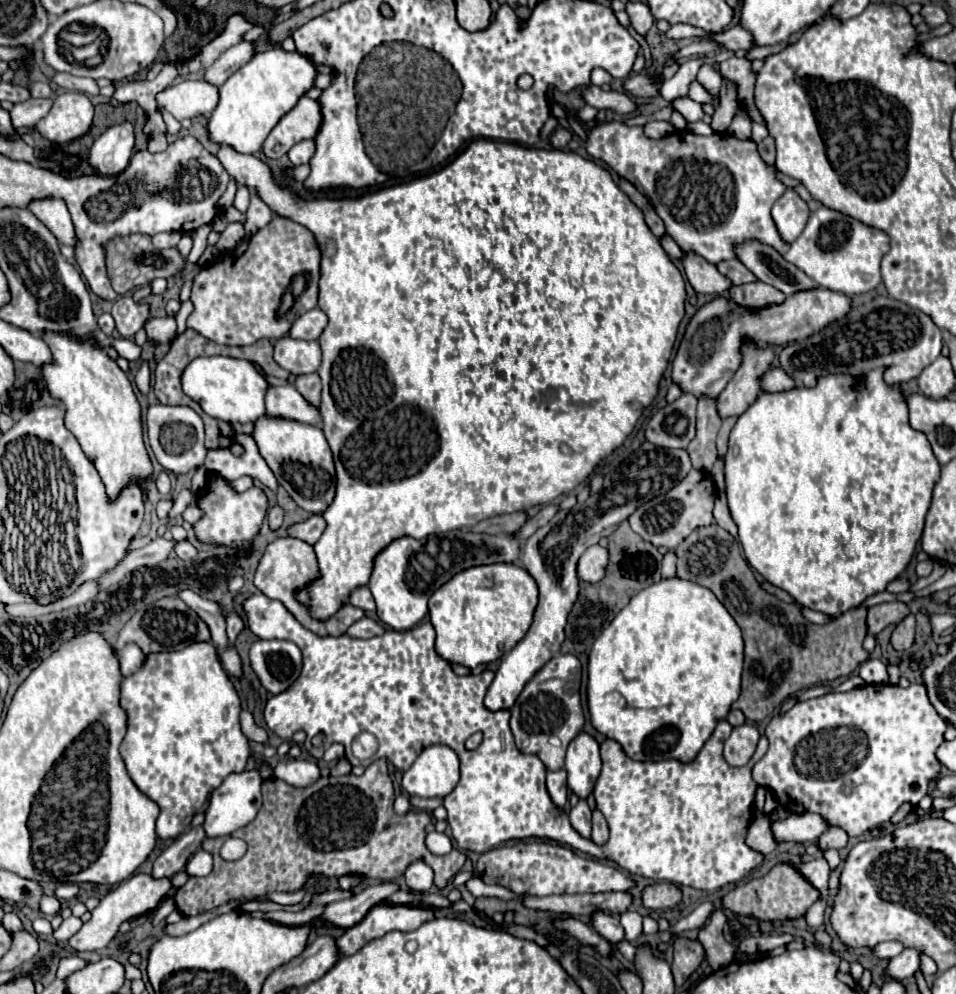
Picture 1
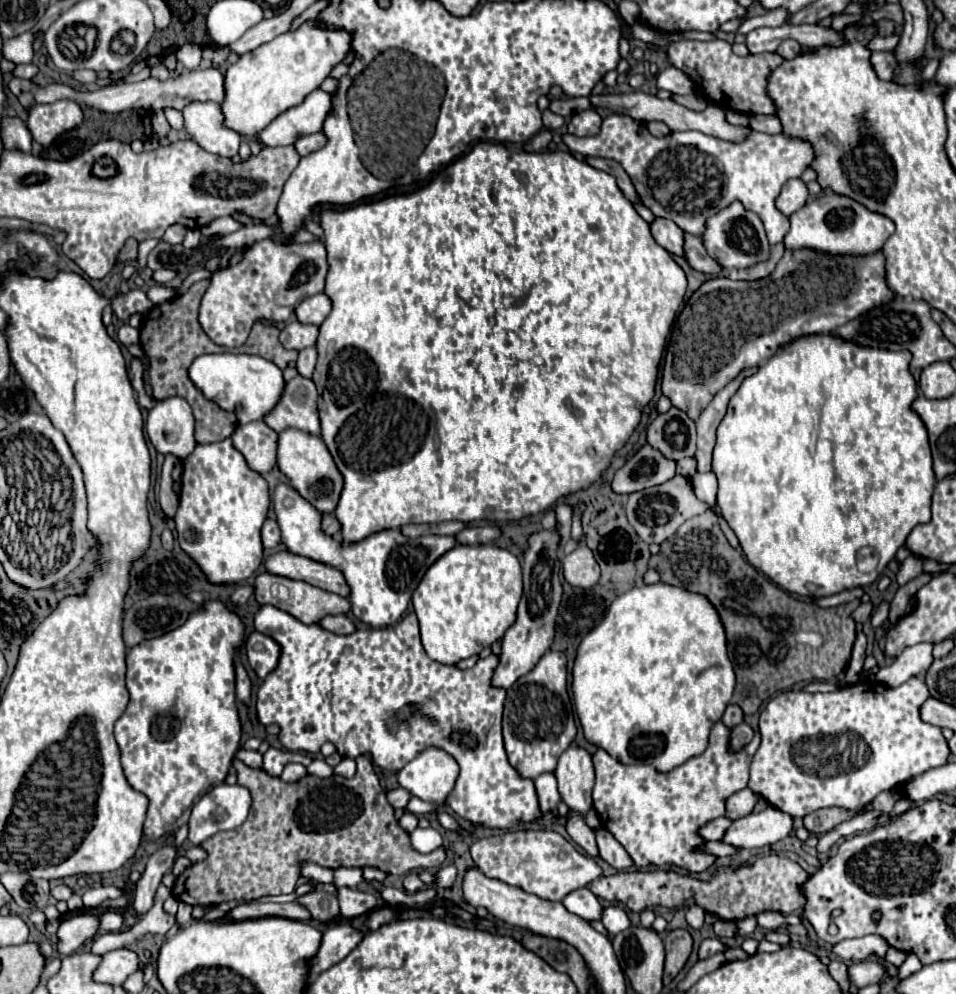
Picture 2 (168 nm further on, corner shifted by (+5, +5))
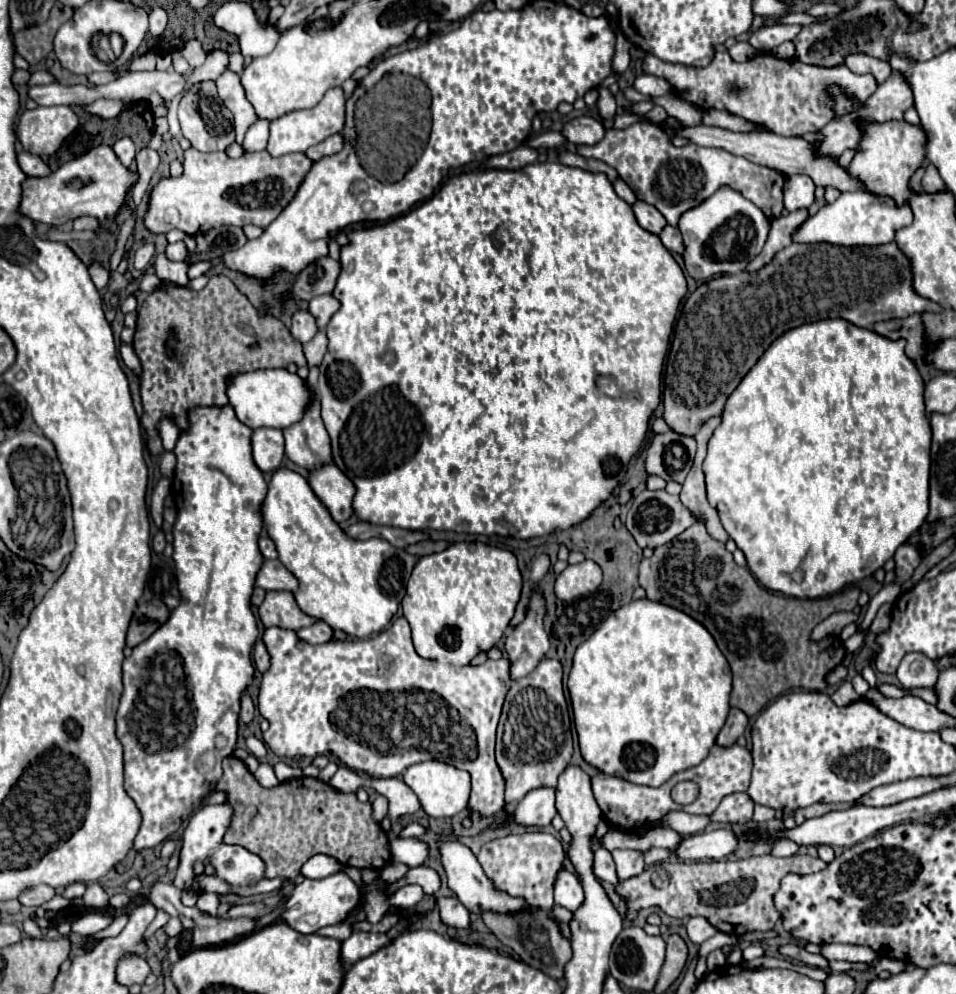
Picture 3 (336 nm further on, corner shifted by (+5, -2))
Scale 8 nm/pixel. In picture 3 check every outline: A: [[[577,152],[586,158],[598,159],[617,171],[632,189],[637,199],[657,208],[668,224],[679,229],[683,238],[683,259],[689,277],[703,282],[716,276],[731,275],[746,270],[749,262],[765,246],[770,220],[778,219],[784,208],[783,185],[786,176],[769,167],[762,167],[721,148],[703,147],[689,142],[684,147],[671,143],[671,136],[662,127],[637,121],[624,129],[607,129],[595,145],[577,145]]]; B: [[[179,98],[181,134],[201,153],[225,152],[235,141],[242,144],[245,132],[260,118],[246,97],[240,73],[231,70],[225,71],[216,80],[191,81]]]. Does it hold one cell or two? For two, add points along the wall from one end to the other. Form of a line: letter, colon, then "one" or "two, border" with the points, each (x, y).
A: two, border (769, 220), (738, 190), (722, 185), (685, 210), (678, 217), (676, 226)
B: two, border (216, 80), (217, 94), (233, 115), (236, 140)

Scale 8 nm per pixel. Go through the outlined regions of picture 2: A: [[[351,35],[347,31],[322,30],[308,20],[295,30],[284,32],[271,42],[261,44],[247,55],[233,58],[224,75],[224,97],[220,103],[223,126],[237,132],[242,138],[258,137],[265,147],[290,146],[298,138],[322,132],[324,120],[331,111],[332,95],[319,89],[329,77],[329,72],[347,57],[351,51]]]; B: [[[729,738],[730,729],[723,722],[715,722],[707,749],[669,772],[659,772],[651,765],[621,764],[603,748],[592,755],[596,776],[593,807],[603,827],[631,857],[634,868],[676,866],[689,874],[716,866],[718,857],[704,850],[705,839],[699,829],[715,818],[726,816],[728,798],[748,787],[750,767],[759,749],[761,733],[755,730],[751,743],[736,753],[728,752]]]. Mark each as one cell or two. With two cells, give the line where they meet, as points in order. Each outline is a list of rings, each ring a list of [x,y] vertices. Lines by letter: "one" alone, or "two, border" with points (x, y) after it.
A: two, border (318, 89), (313, 89), (299, 103), (279, 113), (258, 134), (258, 137)
B: one

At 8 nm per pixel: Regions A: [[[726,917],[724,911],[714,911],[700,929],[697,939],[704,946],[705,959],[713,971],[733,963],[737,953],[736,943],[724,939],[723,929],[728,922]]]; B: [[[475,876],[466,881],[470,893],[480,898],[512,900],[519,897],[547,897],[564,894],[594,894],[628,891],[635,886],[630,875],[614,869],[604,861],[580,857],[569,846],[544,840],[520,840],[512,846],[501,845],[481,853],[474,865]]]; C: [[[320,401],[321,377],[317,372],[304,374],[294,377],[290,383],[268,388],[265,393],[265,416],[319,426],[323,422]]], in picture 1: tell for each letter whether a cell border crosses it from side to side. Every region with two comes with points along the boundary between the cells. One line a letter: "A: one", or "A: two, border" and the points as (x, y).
A: one
B: two, border (476, 875), (486, 883), (499, 884), (520, 896)
C: two, border (292, 382), (295, 388), (311, 404), (318, 407)

